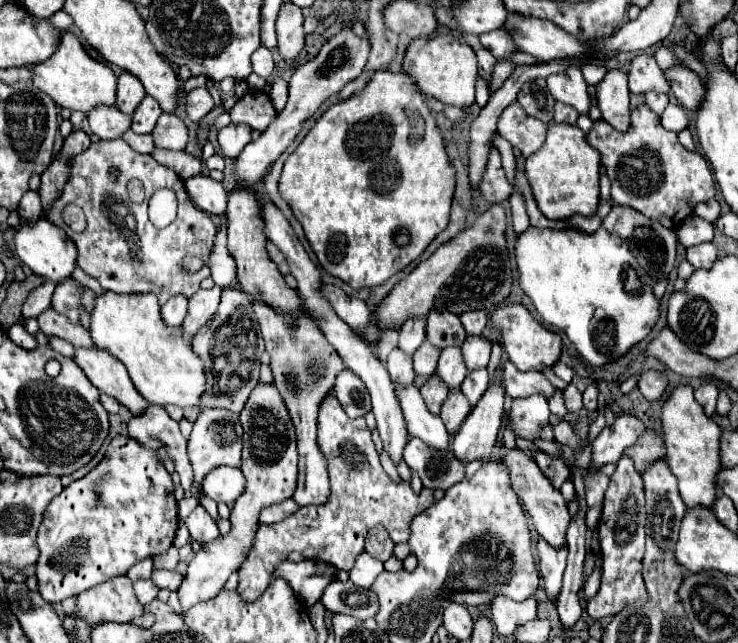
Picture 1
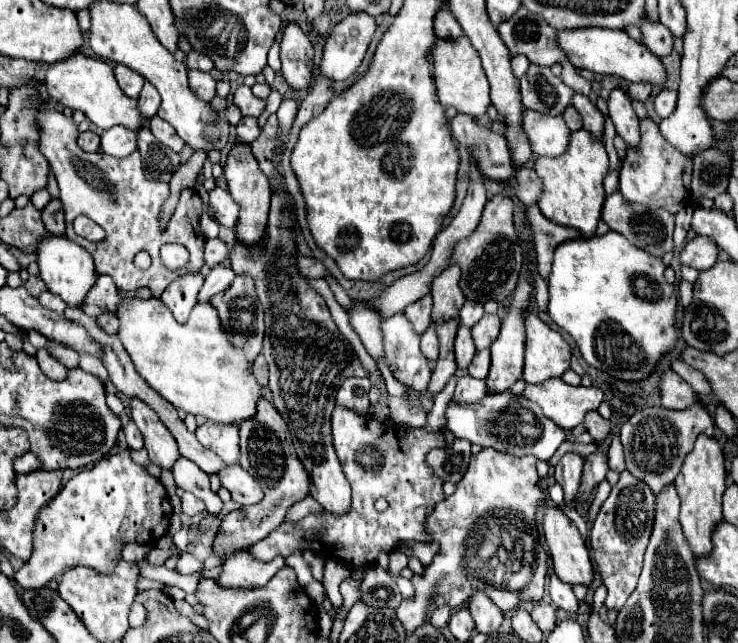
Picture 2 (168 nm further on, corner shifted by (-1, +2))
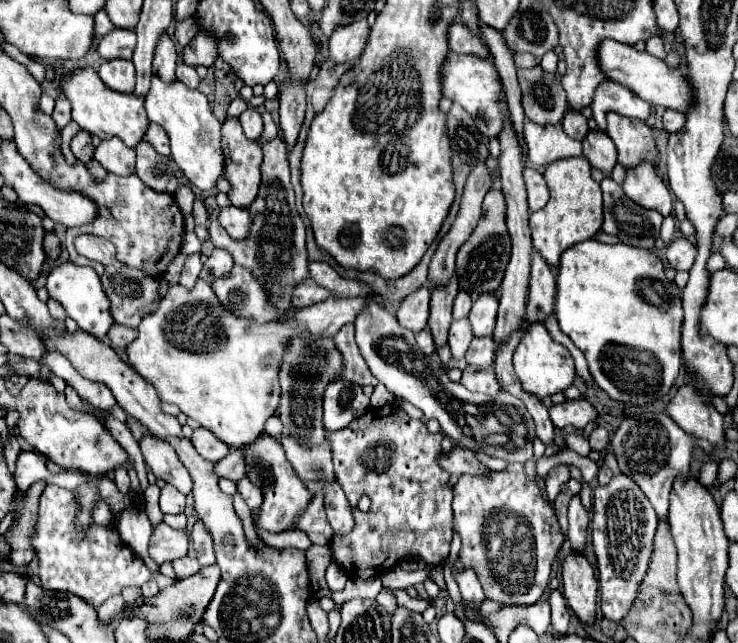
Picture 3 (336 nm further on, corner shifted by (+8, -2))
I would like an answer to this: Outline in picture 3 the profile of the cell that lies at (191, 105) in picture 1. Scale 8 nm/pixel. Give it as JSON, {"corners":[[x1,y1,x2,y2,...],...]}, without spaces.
{"corners":[[185,63,177,65,177,79,179,79,181,83,185,83,189,89,197,89,197,87,199,87,199,83,201,83,201,79,199,79,197,71,195,71,193,67,185,65]]}

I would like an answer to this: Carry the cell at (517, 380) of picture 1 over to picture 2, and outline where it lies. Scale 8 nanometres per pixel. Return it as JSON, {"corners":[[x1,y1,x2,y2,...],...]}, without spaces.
{"corners":[[556,377,540,385,526,385,524,397,536,403,558,427,570,431,584,421,588,411,598,409,604,393,598,387,572,387]]}

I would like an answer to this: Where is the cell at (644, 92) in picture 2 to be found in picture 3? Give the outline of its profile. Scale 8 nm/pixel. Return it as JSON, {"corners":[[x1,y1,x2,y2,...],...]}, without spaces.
{"corners":[[609,80,599,83,599,87,595,89,591,109,593,109,593,119,597,127,603,131,605,131,605,115,609,111,615,111,625,117,643,119,643,121,651,113,651,105,647,101,639,99,633,91,627,91,627,87,621,87]]}

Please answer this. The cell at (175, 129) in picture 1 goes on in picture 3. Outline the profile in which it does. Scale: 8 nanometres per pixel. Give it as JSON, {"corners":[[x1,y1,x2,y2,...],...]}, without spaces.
{"corners":[[149,123,147,133,145,133,145,141,149,141,155,147,155,151,159,151,161,155,169,155,169,137,163,131,163,127]]}

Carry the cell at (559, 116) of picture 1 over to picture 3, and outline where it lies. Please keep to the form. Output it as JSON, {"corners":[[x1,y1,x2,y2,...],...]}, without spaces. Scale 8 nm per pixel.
{"corners":[[567,111,561,125,563,125,565,133,577,141,583,141,583,135,587,135,587,131,589,131,587,119,577,111]]}

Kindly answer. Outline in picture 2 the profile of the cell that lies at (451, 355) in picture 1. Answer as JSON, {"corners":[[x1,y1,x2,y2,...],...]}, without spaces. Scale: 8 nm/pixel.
{"corners":[[460,325,458,333,456,333,456,365,458,365,458,369,464,371,470,365,474,353,476,353,476,347,472,343,470,327]]}

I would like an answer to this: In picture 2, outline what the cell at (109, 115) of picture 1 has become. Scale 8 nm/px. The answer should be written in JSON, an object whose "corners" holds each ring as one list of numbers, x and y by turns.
{"corners":[[116,125,104,131,102,135,102,151,108,155,126,157,136,149,138,149,138,143,136,143,136,133,132,133,132,129]]}

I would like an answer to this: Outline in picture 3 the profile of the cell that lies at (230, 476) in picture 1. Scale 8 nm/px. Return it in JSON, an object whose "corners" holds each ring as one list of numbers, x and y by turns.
{"corners":[[239,479,237,481,237,493,245,499,245,503,249,505,249,509,259,509,261,507,261,501,263,501,263,495,259,493,259,487,255,487,249,479]]}

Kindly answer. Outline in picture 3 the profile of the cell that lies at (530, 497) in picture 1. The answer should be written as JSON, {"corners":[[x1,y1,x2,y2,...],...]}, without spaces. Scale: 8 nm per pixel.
{"corners":[[571,551,561,567,563,595,571,611,583,621,593,623,597,615,597,579,593,565,579,551]]}

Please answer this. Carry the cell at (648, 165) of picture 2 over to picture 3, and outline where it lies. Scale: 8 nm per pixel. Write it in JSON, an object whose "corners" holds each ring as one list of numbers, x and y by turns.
{"corners":[[641,161,639,167,627,169,623,191,629,199,639,203,647,209,657,209,663,217,671,215,673,209,673,197,669,187,663,183,663,179,657,175,655,167,647,161]]}

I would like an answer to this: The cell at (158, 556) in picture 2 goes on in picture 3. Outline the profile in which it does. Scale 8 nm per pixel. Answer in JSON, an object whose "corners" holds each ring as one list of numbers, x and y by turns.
{"corners":[[159,523,155,527,149,543,149,557,157,565,185,557,187,549,189,549,189,537,185,531,175,531,165,523]]}

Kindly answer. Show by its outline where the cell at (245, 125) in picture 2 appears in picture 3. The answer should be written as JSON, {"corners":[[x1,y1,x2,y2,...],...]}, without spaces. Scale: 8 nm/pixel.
{"corners":[[249,107,247,111,243,111,243,113,239,115,239,123,241,123,241,127,243,127,245,137,247,137,247,139,251,139,251,141,259,139,259,135,263,133,261,113,259,113,257,109,253,109,253,107]]}

